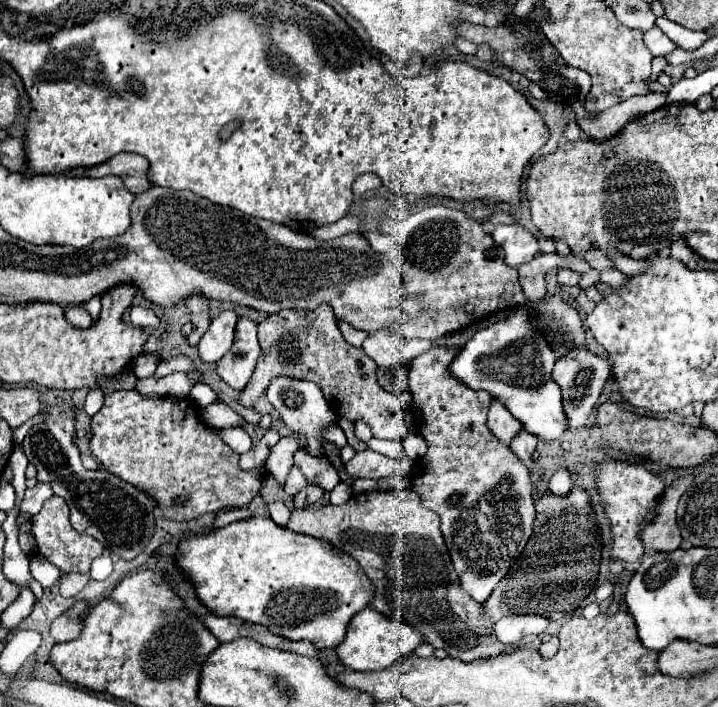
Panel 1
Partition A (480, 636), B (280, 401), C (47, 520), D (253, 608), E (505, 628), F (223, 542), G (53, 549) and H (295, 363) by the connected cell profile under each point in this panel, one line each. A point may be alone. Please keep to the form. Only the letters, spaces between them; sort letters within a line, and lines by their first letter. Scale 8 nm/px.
A
B
C G
D F
E
H

